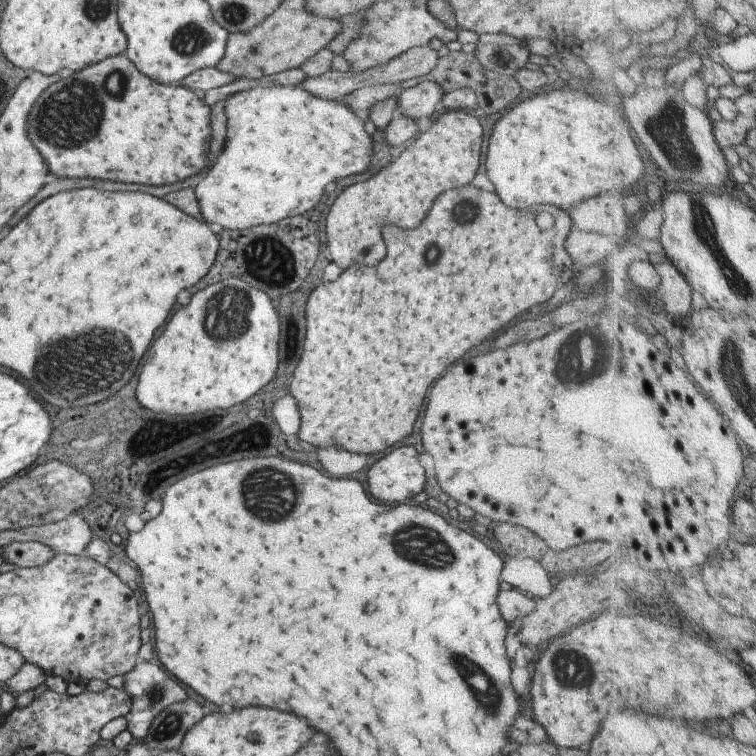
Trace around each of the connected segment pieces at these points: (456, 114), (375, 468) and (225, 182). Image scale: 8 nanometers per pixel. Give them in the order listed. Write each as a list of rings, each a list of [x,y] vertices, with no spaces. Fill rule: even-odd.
[[[463,110],[447,111],[432,117],[432,123],[423,133],[415,133],[415,138],[398,158],[388,163],[373,174],[371,178],[357,182],[353,186],[347,186],[333,202],[327,222],[325,222],[325,236],[327,236],[327,248],[325,248],[326,260],[335,262],[339,268],[349,268],[351,264],[377,264],[385,256],[385,244],[381,240],[381,226],[383,224],[395,224],[395,226],[417,226],[433,200],[449,188],[459,188],[471,182],[473,174],[479,168],[481,162],[481,125],[475,116],[463,112]]]
[[[412,445],[381,456],[367,470],[367,490],[381,502],[405,502],[425,486],[422,462]]]
[[[296,84],[291,87],[261,87],[253,88],[245,87],[241,92],[229,95],[224,100],[224,115],[226,116],[226,137],[224,138],[224,145],[219,154],[216,156],[215,162],[210,166],[209,170],[203,174],[195,188],[195,198],[199,206],[199,216],[207,222],[207,224],[219,224],[221,228],[227,230],[245,230],[257,224],[271,224],[271,222],[279,222],[281,218],[293,216],[293,214],[303,214],[309,208],[315,206],[315,202],[321,198],[323,188],[339,178],[349,178],[353,174],[361,174],[371,161],[373,154],[371,147],[371,137],[363,130],[363,123],[361,120],[353,116],[352,110],[344,105],[341,100],[329,101],[315,97],[311,93],[301,90]]]

